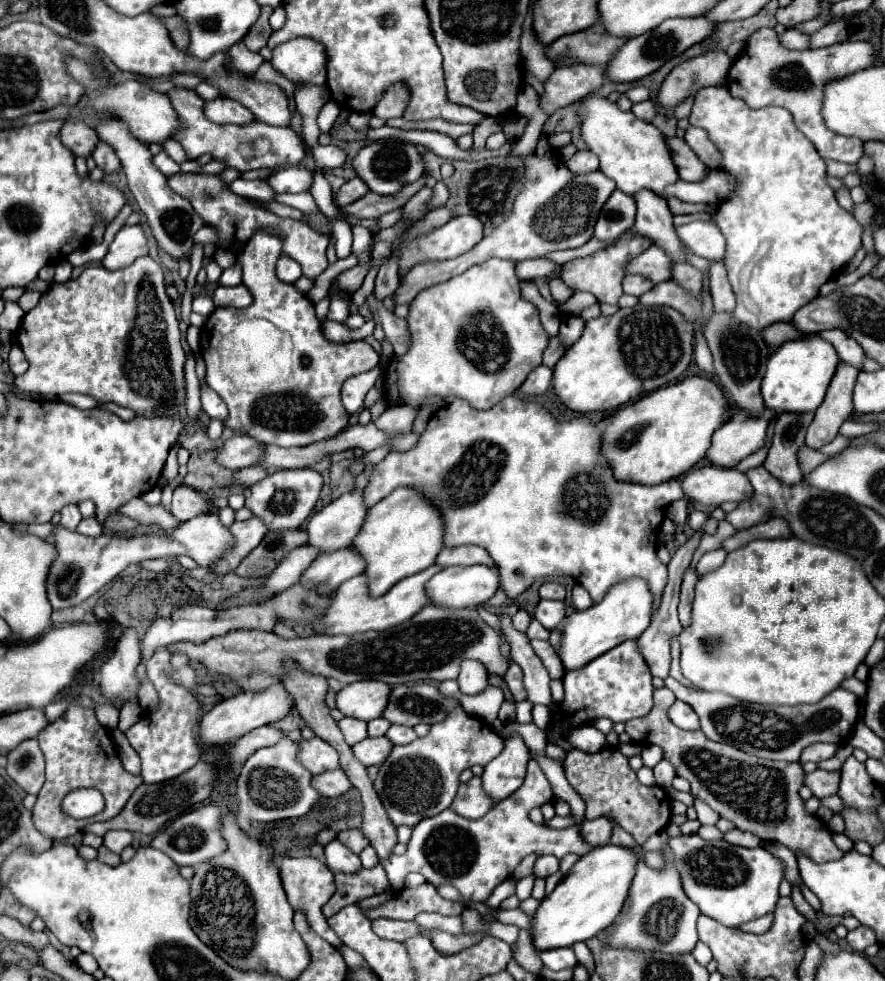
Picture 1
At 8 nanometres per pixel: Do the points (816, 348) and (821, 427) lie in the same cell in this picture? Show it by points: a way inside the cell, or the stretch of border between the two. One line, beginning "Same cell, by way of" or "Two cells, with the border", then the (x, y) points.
Two cells, with the border (815, 412), (822, 404), (833, 374), (836, 372), (836, 367), (841, 360)

